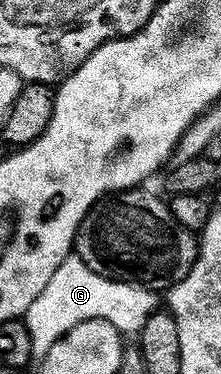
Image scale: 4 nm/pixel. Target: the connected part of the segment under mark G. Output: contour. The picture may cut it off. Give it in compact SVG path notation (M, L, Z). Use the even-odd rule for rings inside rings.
M74 254L67 256L57 270L53 270L53 278L33 298L33 306L29 306L27 315L27 329L31 339L32 357L41 358L73 326L86 320L101 318L109 322L121 334L138 334L141 326L145 326L145 318L157 310L155 304L156 293L141 284L128 284L125 280L110 280L85 266L81 258Z

